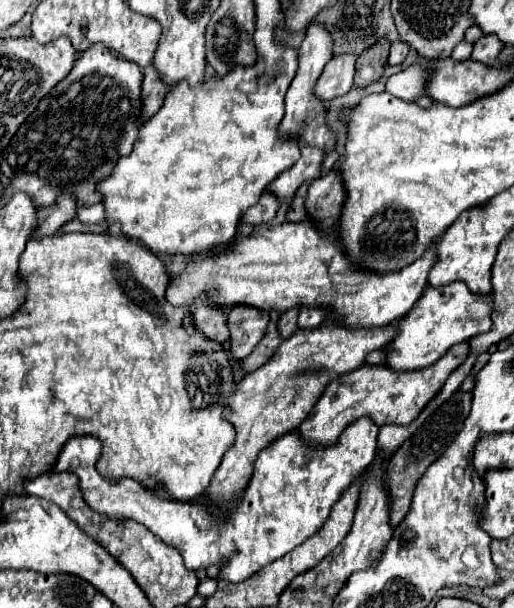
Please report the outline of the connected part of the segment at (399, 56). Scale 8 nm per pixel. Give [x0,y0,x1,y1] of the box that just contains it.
[387,41,409,65]

